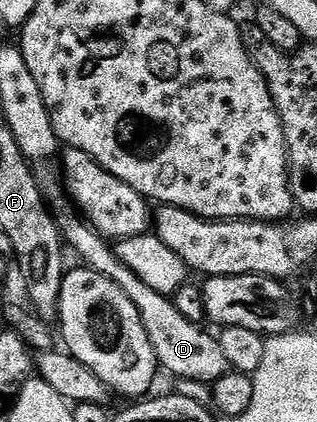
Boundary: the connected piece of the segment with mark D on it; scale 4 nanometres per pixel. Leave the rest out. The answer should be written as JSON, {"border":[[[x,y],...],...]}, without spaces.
{"border":[[[78,214],[59,215],[57,219],[59,234],[63,236],[64,244],[71,247],[80,255],[82,262],[90,267],[92,271],[109,277],[137,305],[137,313],[141,313],[141,321],[145,321],[145,333],[149,333],[149,341],[153,345],[153,353],[157,357],[160,368],[164,372],[176,375],[176,380],[191,380],[204,384],[213,384],[228,371],[225,353],[221,353],[221,345],[214,334],[203,331],[200,324],[193,321],[185,321],[181,313],[177,313],[174,302],[168,296],[157,293],[157,289],[149,289],[145,281],[141,281],[115,255],[112,244],[104,239],[98,231],[92,229],[90,223],[84,221]]]}

